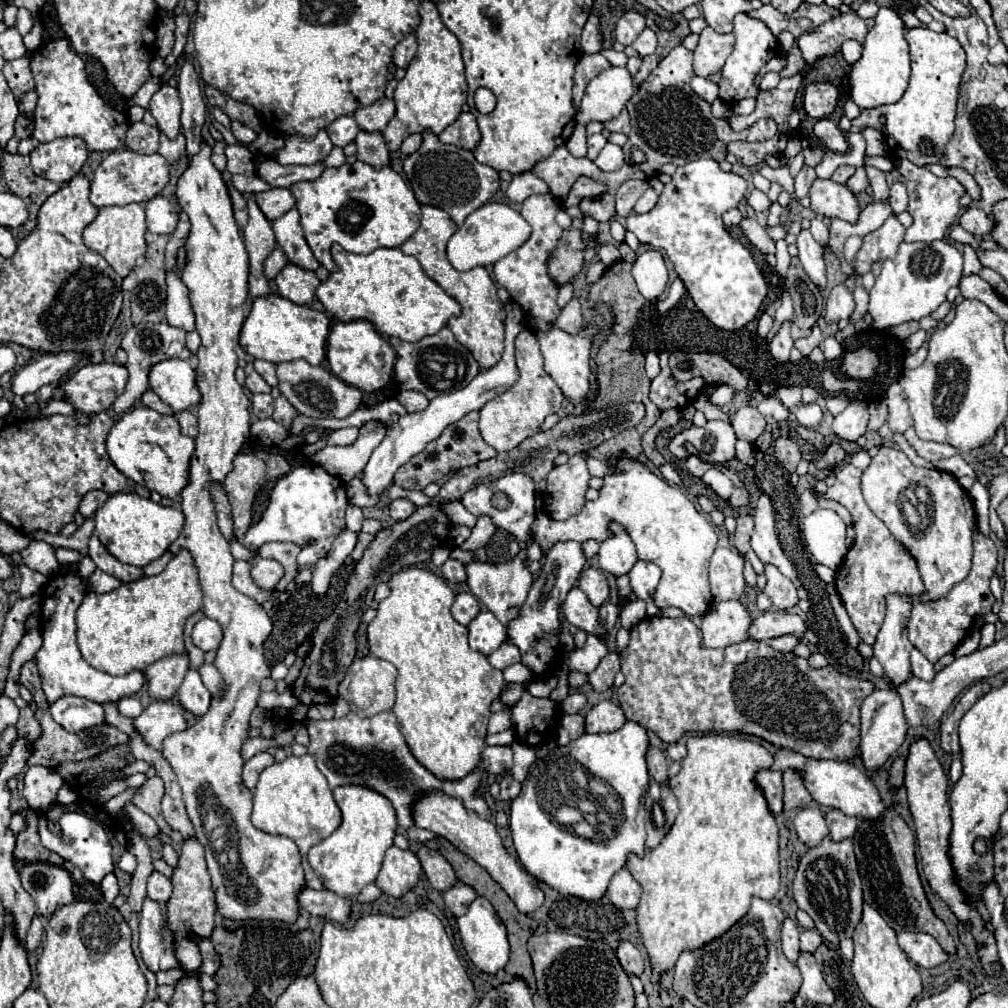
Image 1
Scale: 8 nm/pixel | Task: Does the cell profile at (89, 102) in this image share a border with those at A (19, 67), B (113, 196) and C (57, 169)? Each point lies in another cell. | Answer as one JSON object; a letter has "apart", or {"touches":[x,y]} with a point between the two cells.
{"A":{"touches":[31,73]},"B":{"touches":[115,149]},"C":{"touches":[65,136]}}

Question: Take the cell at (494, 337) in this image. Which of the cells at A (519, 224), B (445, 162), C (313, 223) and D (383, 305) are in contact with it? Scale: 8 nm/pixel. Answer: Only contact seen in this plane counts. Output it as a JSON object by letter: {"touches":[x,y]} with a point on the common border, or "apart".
{"A":{"touches":[449,260]},"B":{"touches":[443,211]},"C":{"touches":[416,229]},"D":{"touches":[435,283]}}

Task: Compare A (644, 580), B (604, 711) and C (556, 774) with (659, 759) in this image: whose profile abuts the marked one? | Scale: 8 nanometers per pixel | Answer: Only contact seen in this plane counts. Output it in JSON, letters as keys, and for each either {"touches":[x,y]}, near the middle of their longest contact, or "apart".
{"A":"apart","B":"apart","C":{"touches":[646,763]}}

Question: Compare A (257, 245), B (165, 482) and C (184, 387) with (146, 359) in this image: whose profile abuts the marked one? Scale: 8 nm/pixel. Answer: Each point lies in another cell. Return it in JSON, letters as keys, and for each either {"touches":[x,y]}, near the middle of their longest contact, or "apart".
{"A":"apart","B":{"touches":[130,409]},"C":{"touches":[161,361]}}

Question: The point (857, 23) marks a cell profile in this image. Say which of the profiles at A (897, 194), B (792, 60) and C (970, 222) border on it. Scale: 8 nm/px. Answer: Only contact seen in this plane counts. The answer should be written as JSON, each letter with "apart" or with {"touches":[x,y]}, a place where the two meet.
{"A":"apart","B":{"touches":[802,55]},"C":"apart"}

